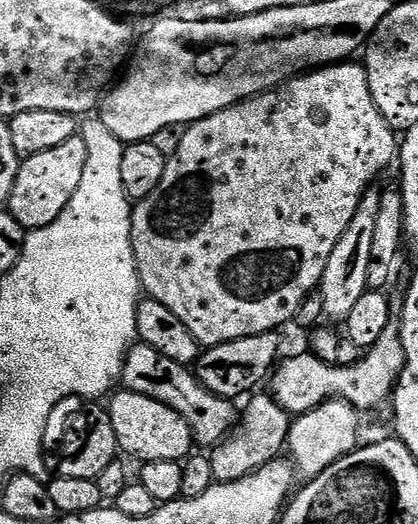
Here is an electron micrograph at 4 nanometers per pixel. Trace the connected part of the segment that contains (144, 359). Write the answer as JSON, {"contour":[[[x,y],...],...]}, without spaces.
{"contour":[[[139,342],[132,345],[128,351],[128,357],[124,363],[124,374],[122,384],[125,389],[134,394],[142,394],[146,398],[154,398],[170,410],[182,414],[190,426],[195,443],[200,444],[201,449],[211,450],[237,427],[238,408],[235,408],[233,401],[226,396],[215,396],[197,378],[191,367],[174,362],[166,358],[166,354],[158,354],[154,346],[146,346]]]}

